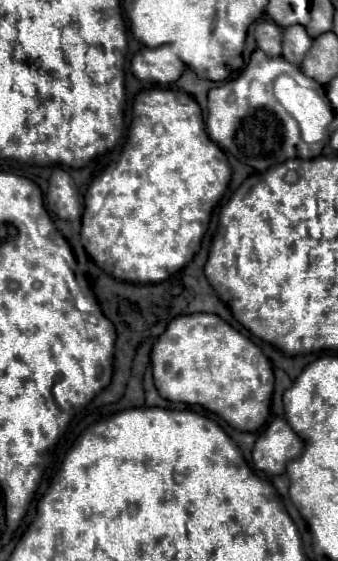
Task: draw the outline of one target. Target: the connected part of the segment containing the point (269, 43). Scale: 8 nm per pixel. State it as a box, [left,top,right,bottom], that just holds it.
[255,21,281,57]

